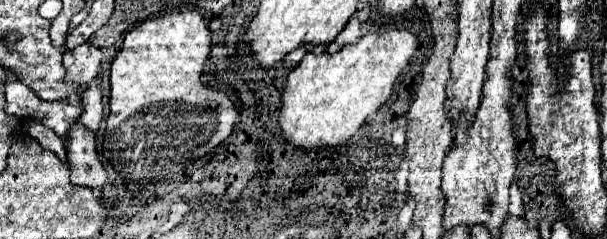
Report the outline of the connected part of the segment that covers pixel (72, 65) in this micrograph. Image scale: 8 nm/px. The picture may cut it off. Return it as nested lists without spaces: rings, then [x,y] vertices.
[[[85,42],[73,50],[65,50],[63,64],[67,68],[67,82],[89,86],[101,68],[101,50],[91,42]]]

